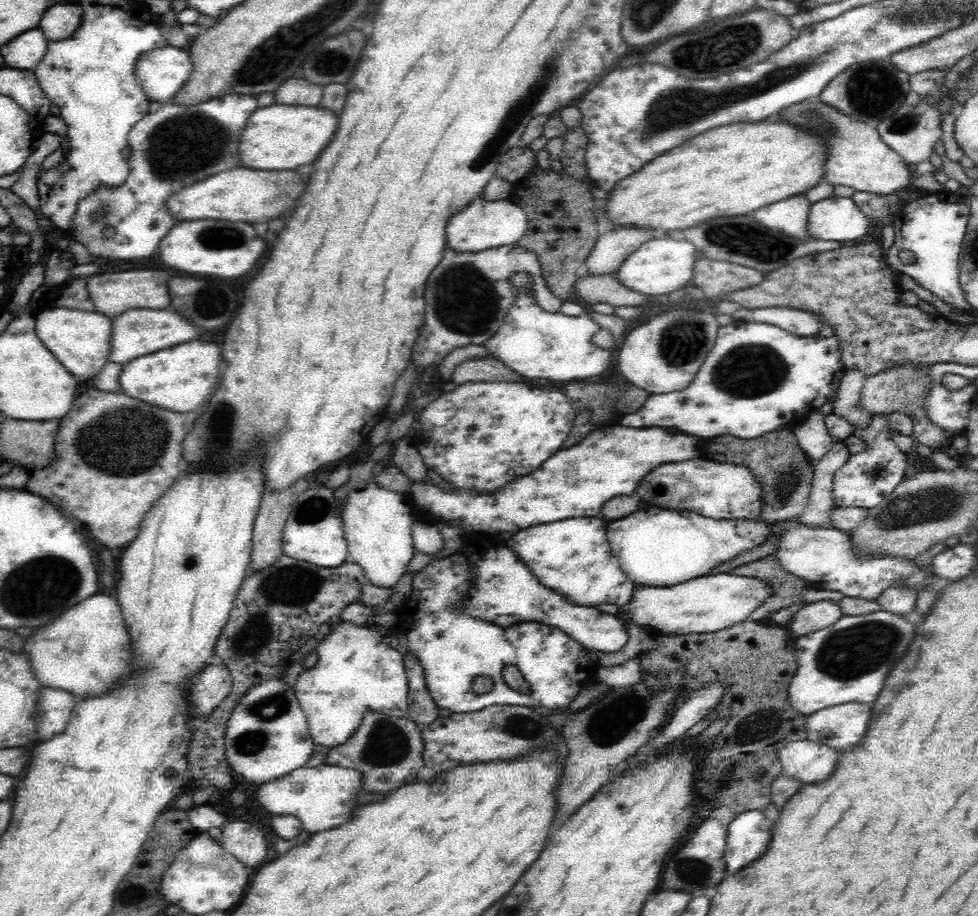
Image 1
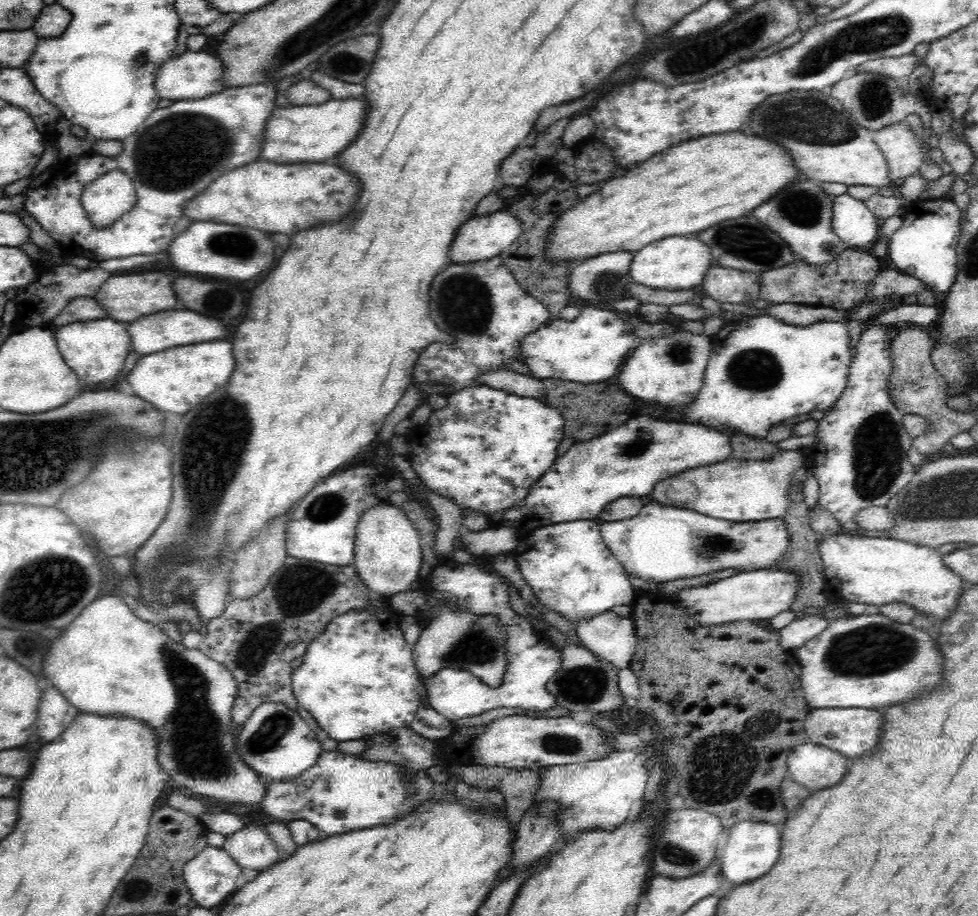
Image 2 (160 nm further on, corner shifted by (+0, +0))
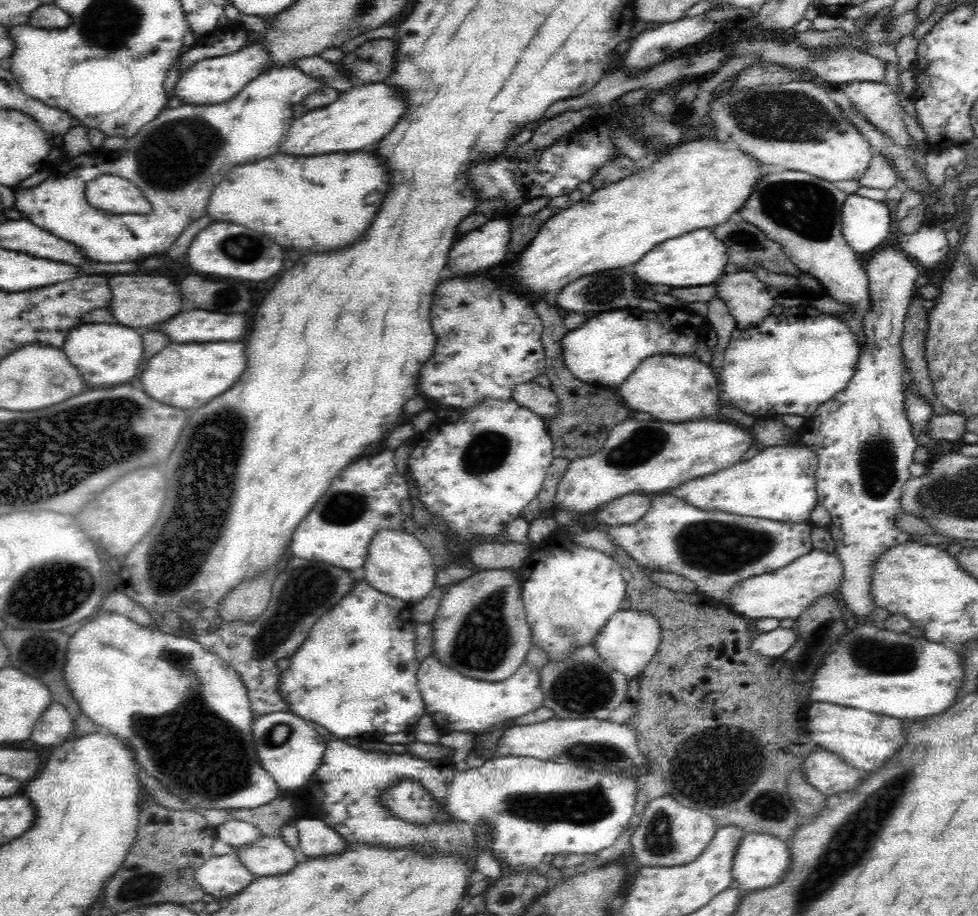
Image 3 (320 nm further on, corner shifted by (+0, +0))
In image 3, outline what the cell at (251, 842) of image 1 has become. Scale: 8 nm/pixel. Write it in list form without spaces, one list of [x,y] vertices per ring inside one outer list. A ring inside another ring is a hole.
[[[262,835],[253,845],[237,853],[244,866],[258,878],[290,872],[298,864],[294,858],[298,852],[286,845],[280,837]]]

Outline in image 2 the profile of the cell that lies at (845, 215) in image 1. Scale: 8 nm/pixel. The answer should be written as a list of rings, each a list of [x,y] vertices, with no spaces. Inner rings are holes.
[[[849,193],[834,198],[832,228],[845,245],[856,249],[874,243],[880,233],[870,207]]]

